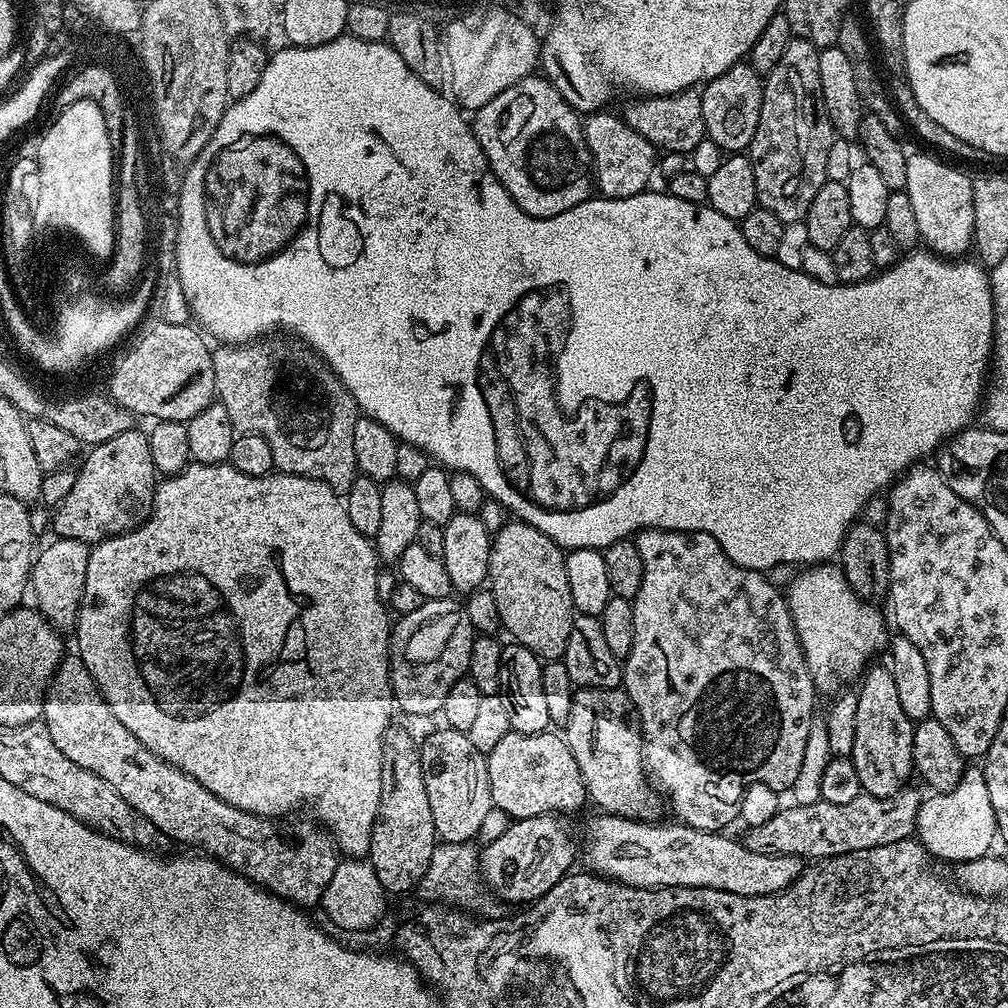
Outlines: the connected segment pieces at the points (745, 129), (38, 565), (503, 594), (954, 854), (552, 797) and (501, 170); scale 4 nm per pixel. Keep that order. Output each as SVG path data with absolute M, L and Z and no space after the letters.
M741 62L730 66L718 78L707 81L700 92L702 98L702 118L707 139L713 140L726 154L743 153L758 130L758 114L762 114L764 80L752 65Z
M59 537L53 541L33 559L29 583L32 596L34 592L36 598L37 610L52 625L64 630L75 625L76 616L80 611L91 547L84 542L78 542L77 539Z
M513 519L492 536L487 583L498 602L501 629L544 662L563 657L574 619L565 555L565 549L525 520Z
M965 767L958 786L954 786L952 792L925 795L920 802L914 836L928 855L937 861L952 860L957 865L989 855L993 851L992 843L997 843L998 829L983 767Z
M510 731L487 753L492 803L511 819L576 812L588 800L582 770L578 770L578 762L570 754L568 741L554 732L523 735Z
M533 74L520 80L486 102L486 106L475 109L476 120L471 121L472 131L486 154L492 172L506 186L514 202L531 216L550 217L562 214L594 192L594 169L592 155L586 146L581 113L564 101L562 94L543 75Z

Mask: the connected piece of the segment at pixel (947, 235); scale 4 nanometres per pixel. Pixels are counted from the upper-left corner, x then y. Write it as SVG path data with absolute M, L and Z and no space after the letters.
M912 152L906 162L906 186L914 206L923 247L945 258L960 258L972 248L974 234L974 198L972 176L943 164L936 156Z

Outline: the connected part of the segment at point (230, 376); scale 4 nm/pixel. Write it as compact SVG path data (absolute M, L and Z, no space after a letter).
M269 334L246 344L224 344L213 351L212 365L218 402L226 406L233 428L240 434L253 432L266 438L274 453L276 468L281 473L328 482L343 478L344 464L336 460L336 452L350 454L354 450L354 422L358 409L350 390L346 390L328 363L303 340L288 334Z

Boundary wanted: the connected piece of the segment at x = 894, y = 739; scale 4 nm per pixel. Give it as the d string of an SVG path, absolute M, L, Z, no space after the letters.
M880 666L880 668L869 667L863 673L859 684L860 688L858 687L856 692L858 714L854 726L854 750L850 759L852 759L858 770L861 789L867 795L893 796L898 789L909 783L908 775L911 777L914 772L912 766L912 729L914 721L906 718L905 712L902 711L902 705L898 702L898 690L894 687L894 678L889 668L886 666Z

